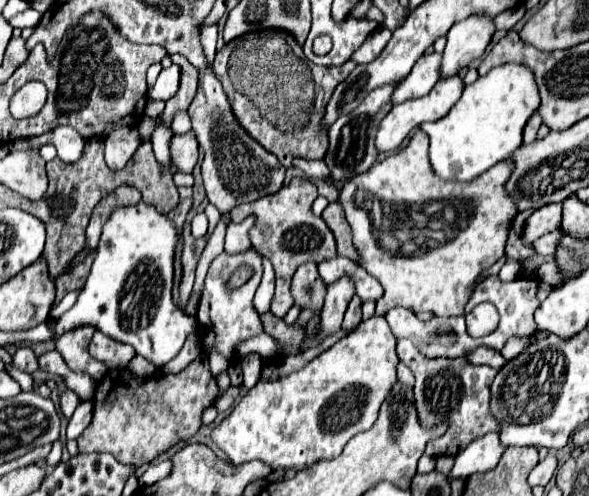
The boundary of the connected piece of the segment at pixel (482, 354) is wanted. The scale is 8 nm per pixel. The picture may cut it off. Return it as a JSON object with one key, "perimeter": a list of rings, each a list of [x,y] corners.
{"perimeter":[[[479,347],[479,349],[471,351],[471,353],[465,353],[465,359],[469,363],[473,363],[473,365],[483,365],[485,363],[485,365],[489,365],[493,369],[501,369],[507,363],[501,353],[497,353],[493,349],[487,349],[487,347]]]}

